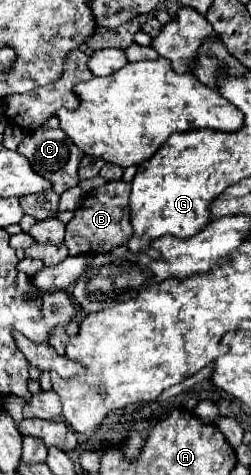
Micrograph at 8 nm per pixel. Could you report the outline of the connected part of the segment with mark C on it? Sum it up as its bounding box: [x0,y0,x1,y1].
[17,115,85,195]

